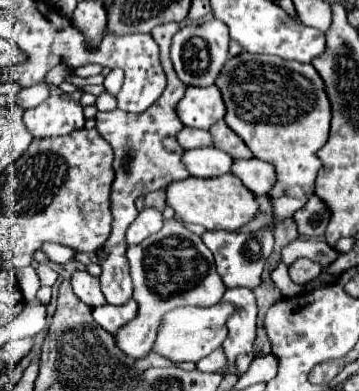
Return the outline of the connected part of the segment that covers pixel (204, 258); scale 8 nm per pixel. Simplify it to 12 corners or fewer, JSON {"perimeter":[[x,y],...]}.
{"perimeter":[[176,219],[126,251],[138,317],[116,333],[142,359],[160,317],[210,307],[224,283]]}

